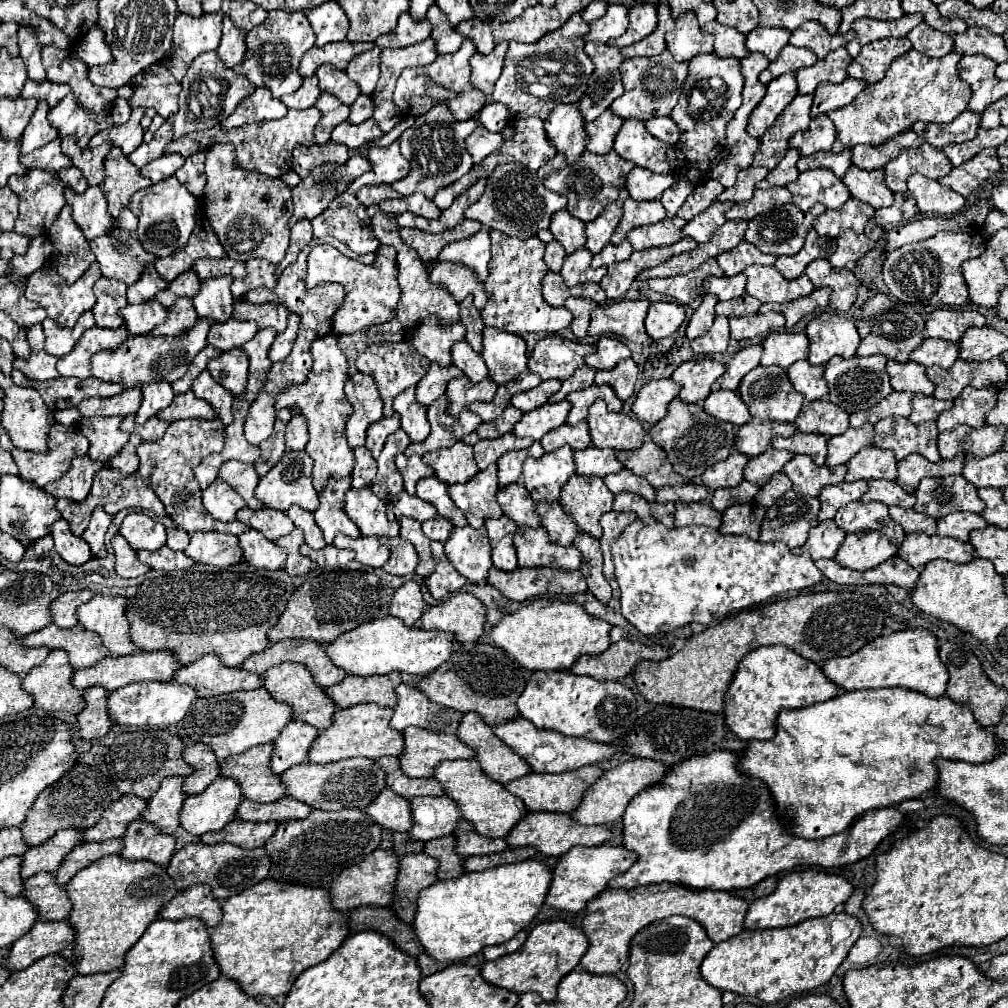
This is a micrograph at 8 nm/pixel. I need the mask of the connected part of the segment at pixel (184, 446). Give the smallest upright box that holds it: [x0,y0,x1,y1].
[137,419,247,535]

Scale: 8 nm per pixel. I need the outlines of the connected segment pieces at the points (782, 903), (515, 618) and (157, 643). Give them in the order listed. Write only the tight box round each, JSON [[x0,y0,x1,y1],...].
[[745,869,853,929],[491,599,611,671],[119,561,295,667]]

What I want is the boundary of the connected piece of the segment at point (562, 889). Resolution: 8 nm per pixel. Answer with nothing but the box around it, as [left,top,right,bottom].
[547,845,637,911]

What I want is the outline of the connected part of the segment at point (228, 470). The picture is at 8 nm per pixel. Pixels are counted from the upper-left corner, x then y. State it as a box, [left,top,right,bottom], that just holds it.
[219,459,263,509]

